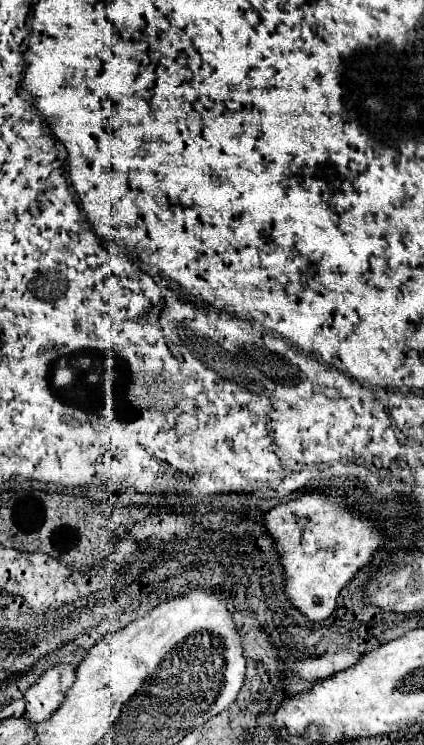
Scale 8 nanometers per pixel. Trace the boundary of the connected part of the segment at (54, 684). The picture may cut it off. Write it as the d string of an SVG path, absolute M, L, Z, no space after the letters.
M57 662L45 670L25 694L27 718L35 724L47 720L63 702L65 692L75 680L75 664Z

